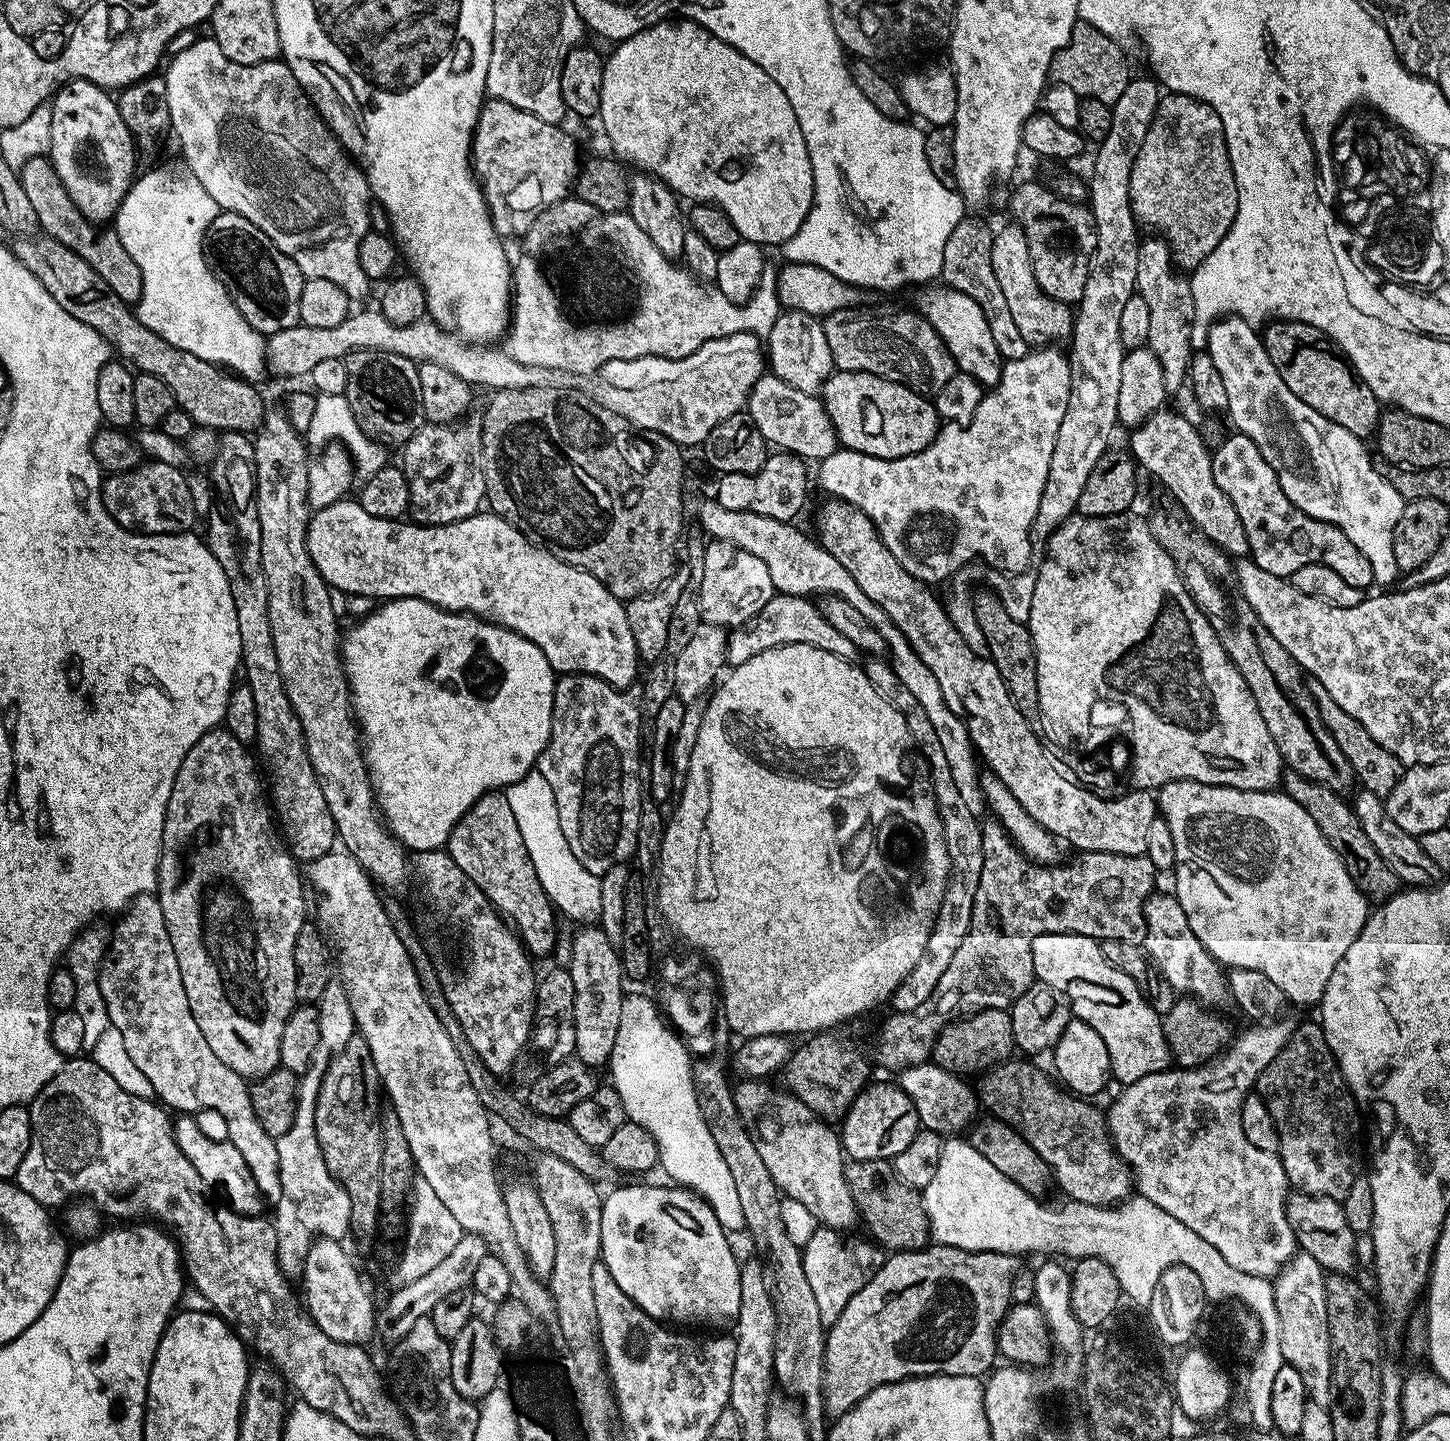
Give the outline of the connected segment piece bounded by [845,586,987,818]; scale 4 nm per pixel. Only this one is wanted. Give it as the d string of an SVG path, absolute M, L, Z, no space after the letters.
M853 586L845 597L882 634L889 655L890 652L892 654L892 656L890 655L890 663L897 681L905 685L918 698L919 705L926 710L927 716L934 722L941 739L944 740L942 750L945 751L946 758L949 759L954 782L957 783L958 790L961 791L962 798L965 799L970 812L974 813L977 818L981 817L987 811L987 801L984 799L984 790L980 785L982 775L981 769L978 770L980 762L976 757L975 745L972 743L971 736L968 733L967 723L957 713L949 709L937 678L934 677L929 667L918 658L915 649L912 648L905 635L898 630L890 616L876 602L867 598L866 594L858 587Z

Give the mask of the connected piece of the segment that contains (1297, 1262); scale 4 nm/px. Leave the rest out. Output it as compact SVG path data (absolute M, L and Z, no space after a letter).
M1297 1251L1274 1278L1274 1302L1280 1323L1280 1354L1283 1363L1294 1366L1306 1382L1309 1397L1328 1404L1332 1395L1332 1339L1326 1310L1326 1270L1306 1252Z

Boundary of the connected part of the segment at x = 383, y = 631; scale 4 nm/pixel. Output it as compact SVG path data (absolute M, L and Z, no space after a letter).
M401 596L398 600L381 603L355 623L356 625L349 632L347 629L342 636L344 672L348 675L348 686L352 690L354 715L362 733L362 747L366 753L368 771L372 774L372 786L376 790L380 811L392 832L403 841L404 847L413 853L443 849L456 823L467 814L470 806L474 806L474 802L478 802L478 798L482 798L487 792L509 788L537 767L552 733L554 690L558 673L540 647L525 636L520 636L488 618L466 612L450 612L446 608L413 596Z

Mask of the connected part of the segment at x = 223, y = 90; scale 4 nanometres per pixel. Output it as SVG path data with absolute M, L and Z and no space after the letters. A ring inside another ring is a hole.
M214 38L207 39L196 40L193 44L186 45L172 61L171 59L167 61L168 70L163 73L169 102L171 131L176 132L177 138L180 139L180 148L184 151L185 162L188 163L187 171L194 178L198 178L198 182L202 182L206 194L214 198L217 209L237 212L242 214L242 218L250 218L254 226L258 226L276 243L278 250L291 256L298 270L307 279L330 279L344 289L351 301L358 302L367 294L368 287L370 287L368 276L362 270L362 265L358 260L359 242L370 230L370 189L365 169L361 168L349 155L344 145L340 143L340 139L333 134L326 121L320 117L316 105L300 85L298 78L294 78L294 74L288 69L283 59L267 60L261 64L239 64L226 58L226 54L222 54L222 46L218 46Z

